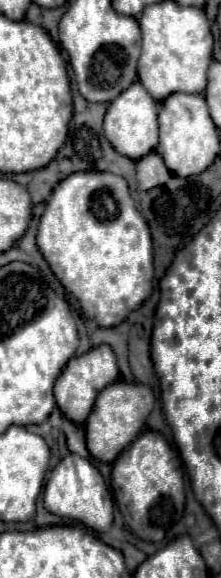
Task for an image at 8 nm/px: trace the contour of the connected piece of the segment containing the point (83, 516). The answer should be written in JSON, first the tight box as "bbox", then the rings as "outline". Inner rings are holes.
{"bbox":[44,453,112,531],"outline":[[[68,453],[50,473],[46,487],[44,487],[44,507],[58,515],[68,517],[84,523],[86,527],[92,527],[94,531],[108,531],[112,525],[112,497],[108,493],[108,487],[98,473],[98,469],[84,457],[76,453]]]}

